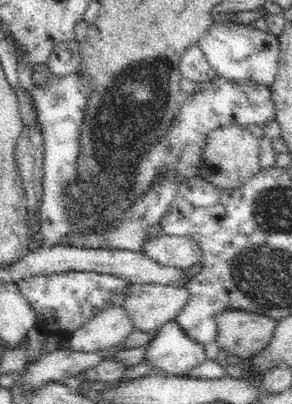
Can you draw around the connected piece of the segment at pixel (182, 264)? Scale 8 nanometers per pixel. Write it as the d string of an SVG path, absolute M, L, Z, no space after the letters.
M167 236L146 238L142 252L163 266L188 269L201 262L203 250L189 237Z

